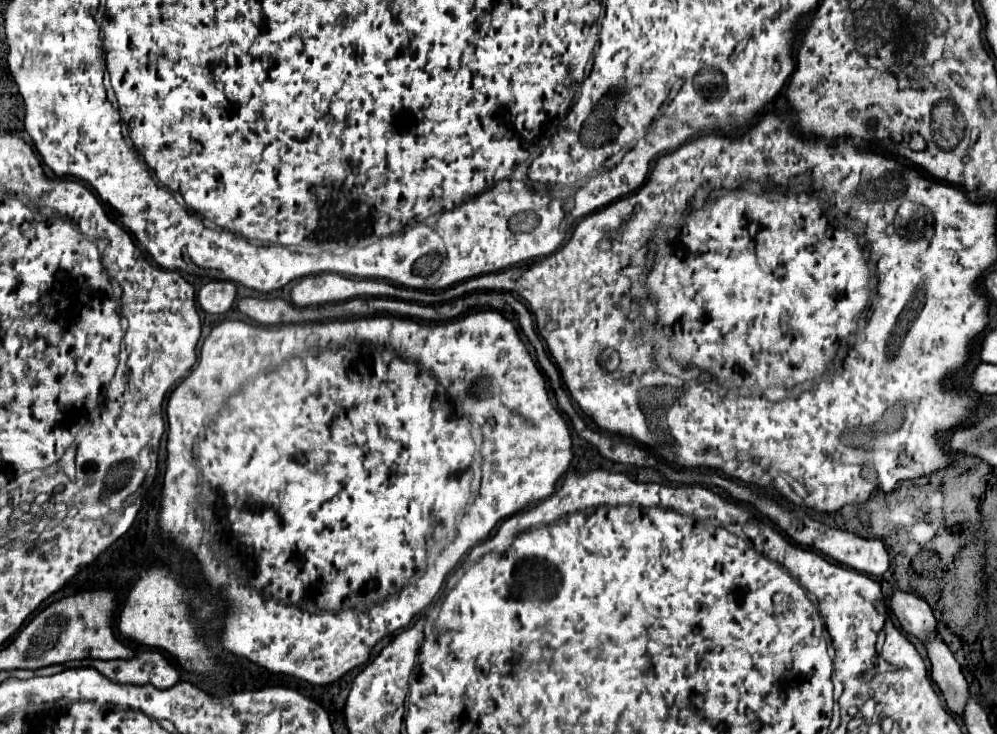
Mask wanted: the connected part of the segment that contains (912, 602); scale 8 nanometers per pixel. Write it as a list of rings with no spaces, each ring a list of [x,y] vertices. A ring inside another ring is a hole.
[[[892,588],[888,596],[890,596],[890,610],[898,618],[900,626],[924,642],[928,632],[936,628],[936,620],[932,616],[930,606],[914,592],[900,588]]]

